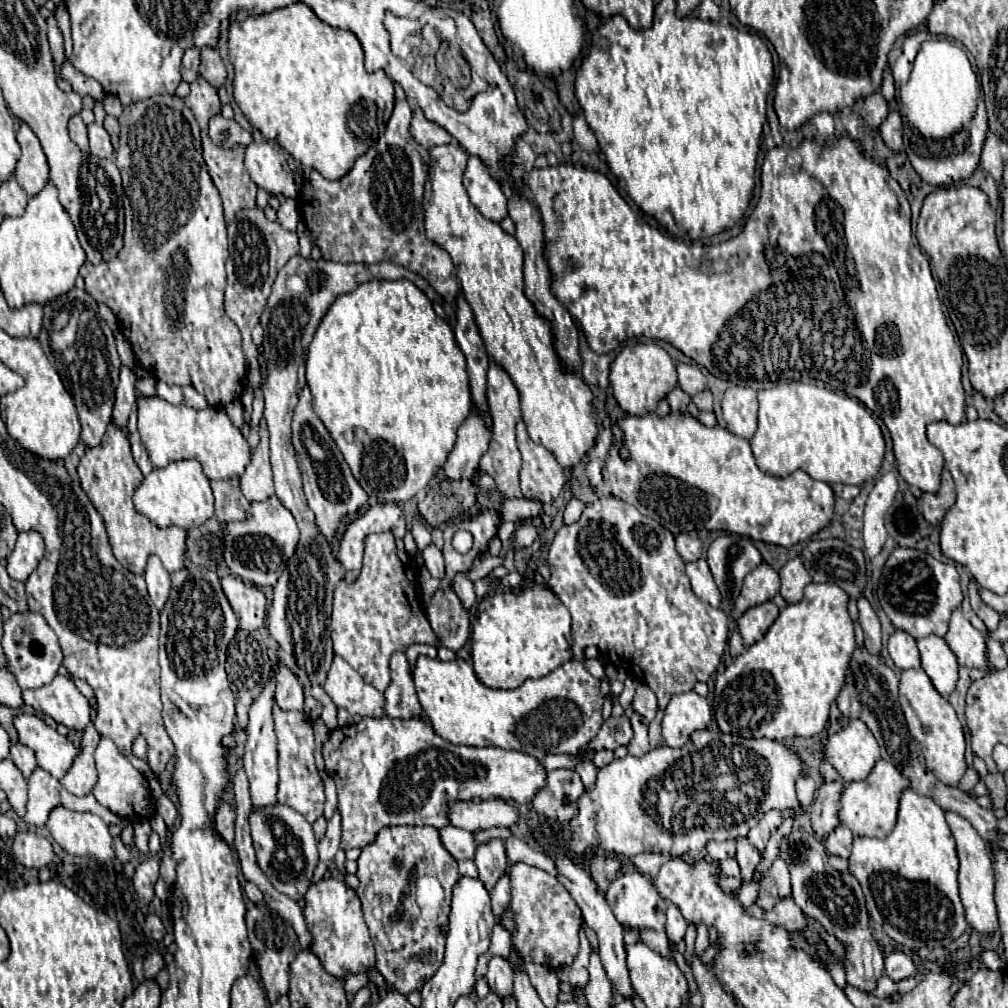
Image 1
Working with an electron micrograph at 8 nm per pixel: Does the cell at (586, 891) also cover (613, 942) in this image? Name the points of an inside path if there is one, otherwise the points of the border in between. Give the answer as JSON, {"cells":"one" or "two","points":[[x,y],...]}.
{"cells":"one","points":[[602,914]]}

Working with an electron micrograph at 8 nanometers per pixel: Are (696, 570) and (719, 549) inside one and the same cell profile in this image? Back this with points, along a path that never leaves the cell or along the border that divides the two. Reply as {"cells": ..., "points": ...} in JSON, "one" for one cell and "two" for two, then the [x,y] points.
{"cells":"two","points":[[705,556],[707,563],[710,565],[710,570],[713,579],[715,580],[717,587],[719,588],[723,605]]}

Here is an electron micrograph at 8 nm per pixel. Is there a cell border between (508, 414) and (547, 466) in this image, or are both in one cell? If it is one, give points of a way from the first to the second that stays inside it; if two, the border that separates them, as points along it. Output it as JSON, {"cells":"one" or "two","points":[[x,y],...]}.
{"cells":"two","points":[[521,497],[519,471],[522,465],[522,457],[520,448],[518,448],[518,441],[516,440],[516,424],[522,420]]}

